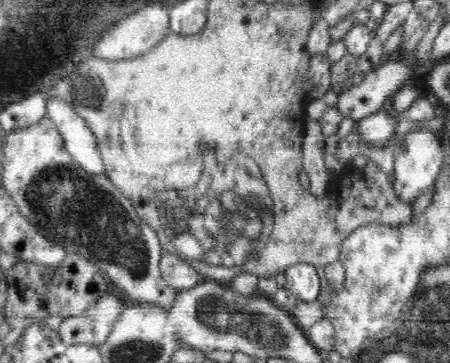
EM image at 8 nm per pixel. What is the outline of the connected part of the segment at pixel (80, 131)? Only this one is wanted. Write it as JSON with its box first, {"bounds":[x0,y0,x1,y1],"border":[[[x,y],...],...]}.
{"bounds":[46,98,105,175],"border":[[[50,98],[46,103],[46,115],[56,125],[64,139],[70,157],[90,175],[105,172],[105,165],[98,149],[96,135],[72,103],[62,98]]]}

